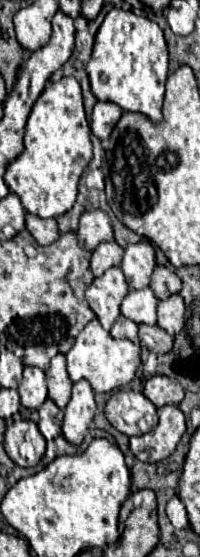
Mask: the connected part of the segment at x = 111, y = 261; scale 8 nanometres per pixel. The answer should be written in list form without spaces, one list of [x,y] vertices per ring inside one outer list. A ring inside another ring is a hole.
[[[102,242],[92,252],[92,274],[102,276],[108,268],[120,266],[122,254],[124,254],[124,248],[118,242]]]

